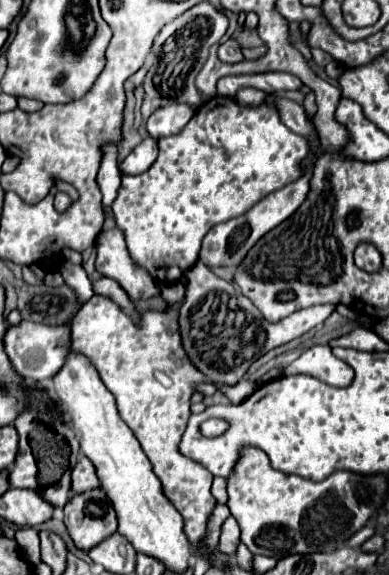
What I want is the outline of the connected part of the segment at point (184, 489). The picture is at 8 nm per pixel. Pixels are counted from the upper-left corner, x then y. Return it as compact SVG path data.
M93 296L73 318L71 342L73 352L83 354L93 364L107 390L115 396L119 416L141 442L143 452L153 464L153 472L161 478L167 498L185 518L185 534L197 546L217 500L211 494L213 474L179 452L179 442L191 414L193 386L203 382L205 376L193 368L181 346L175 318L177 308L169 308L167 314L147 312L141 326L135 326L115 302Z

